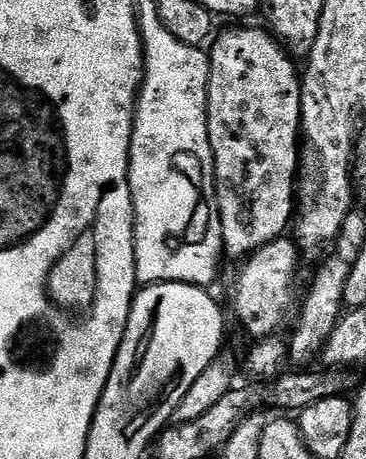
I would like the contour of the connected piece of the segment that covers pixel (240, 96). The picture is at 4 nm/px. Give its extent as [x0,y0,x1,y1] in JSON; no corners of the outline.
[207,27,302,257]

